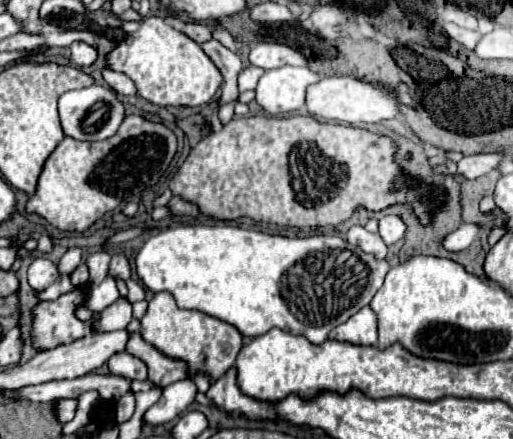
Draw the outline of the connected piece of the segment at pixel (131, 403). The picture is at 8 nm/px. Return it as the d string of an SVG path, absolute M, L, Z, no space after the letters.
M132 392L122 396L115 405L115 420L117 423L123 423L129 420L134 414L136 407L135 398Z

